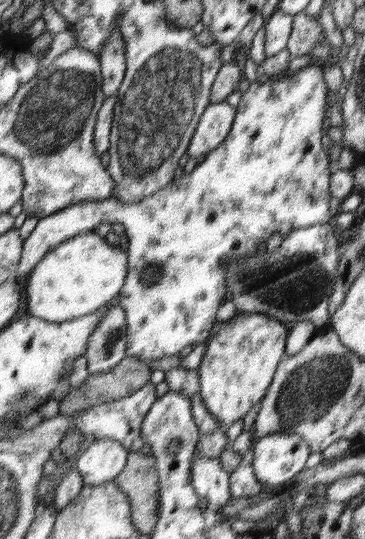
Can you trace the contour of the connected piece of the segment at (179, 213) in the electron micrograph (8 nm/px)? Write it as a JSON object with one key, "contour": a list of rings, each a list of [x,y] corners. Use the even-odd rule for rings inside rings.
{"contour":[[[306,66],[298,71],[292,73],[288,77],[284,78],[279,75],[275,78],[271,78],[270,81],[260,84],[260,82],[254,80],[251,84],[248,84],[247,90],[239,97],[238,104],[235,106],[236,115],[232,129],[229,134],[224,138],[224,141],[216,149],[213,149],[210,153],[206,154],[204,161],[200,163],[193,163],[189,169],[185,169],[178,177],[173,179],[166,188],[158,190],[158,192],[144,198],[142,201],[134,203],[122,203],[116,198],[108,198],[103,200],[94,200],[87,202],[80,202],[76,205],[61,209],[56,213],[43,217],[38,220],[35,229],[32,231],[30,236],[24,241],[22,248],[21,258],[16,268],[16,275],[18,279],[25,278],[33,267],[58,244],[64,243],[64,241],[72,239],[77,235],[86,232],[94,231],[95,227],[98,227],[100,223],[123,223],[125,227],[125,233],[133,241],[128,250],[129,262],[122,289],[116,296],[116,303],[122,306],[125,311],[126,318],[126,351],[127,357],[138,357],[140,360],[148,362],[155,359],[161,359],[162,357],[170,357],[176,355],[176,353],[182,351],[186,345],[191,343],[202,343],[207,341],[212,331],[217,327],[218,322],[216,320],[216,312],[224,295],[225,290],[225,279],[226,270],[219,264],[219,259],[222,256],[230,256],[232,260],[238,258],[244,258],[247,261],[247,257],[258,254],[258,244],[267,241],[267,239],[273,233],[281,233],[282,237],[289,234],[294,229],[300,229],[314,225],[318,223],[326,223],[330,218],[330,178],[334,171],[334,168],[330,167],[330,158],[327,156],[327,150],[322,146],[320,139],[322,137],[323,120],[324,120],[324,107],[325,107],[325,96],[327,95],[327,85],[323,78],[324,72],[321,67],[318,66]],[[148,266],[156,266],[159,271],[159,277],[151,279],[149,283],[141,283],[141,273]]]}

